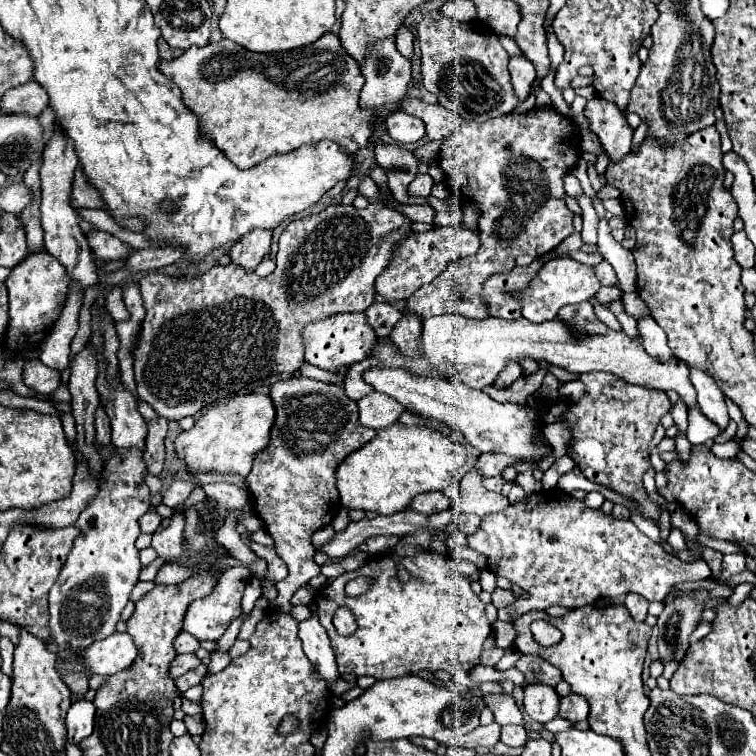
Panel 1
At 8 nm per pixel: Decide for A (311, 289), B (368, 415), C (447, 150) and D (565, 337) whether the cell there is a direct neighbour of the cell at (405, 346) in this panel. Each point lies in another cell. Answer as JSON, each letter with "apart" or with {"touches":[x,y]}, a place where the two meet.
{"A":"apart","B":"apart","C":{"touches":[416,313]},"D":{"touches":[419,345]}}

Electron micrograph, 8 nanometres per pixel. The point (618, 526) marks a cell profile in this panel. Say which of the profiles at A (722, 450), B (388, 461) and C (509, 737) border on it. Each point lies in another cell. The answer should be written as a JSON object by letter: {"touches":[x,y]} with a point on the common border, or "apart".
{"A":"apart","B":"apart","C":"apart"}

